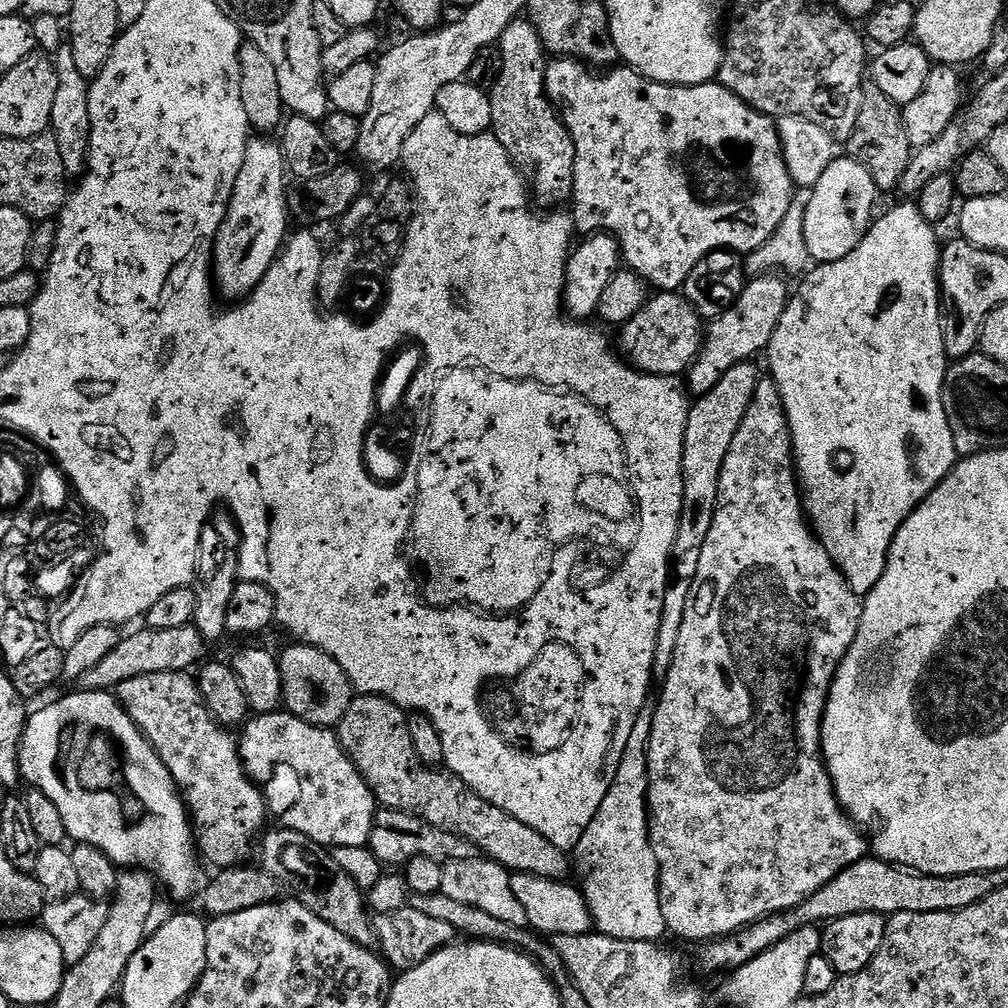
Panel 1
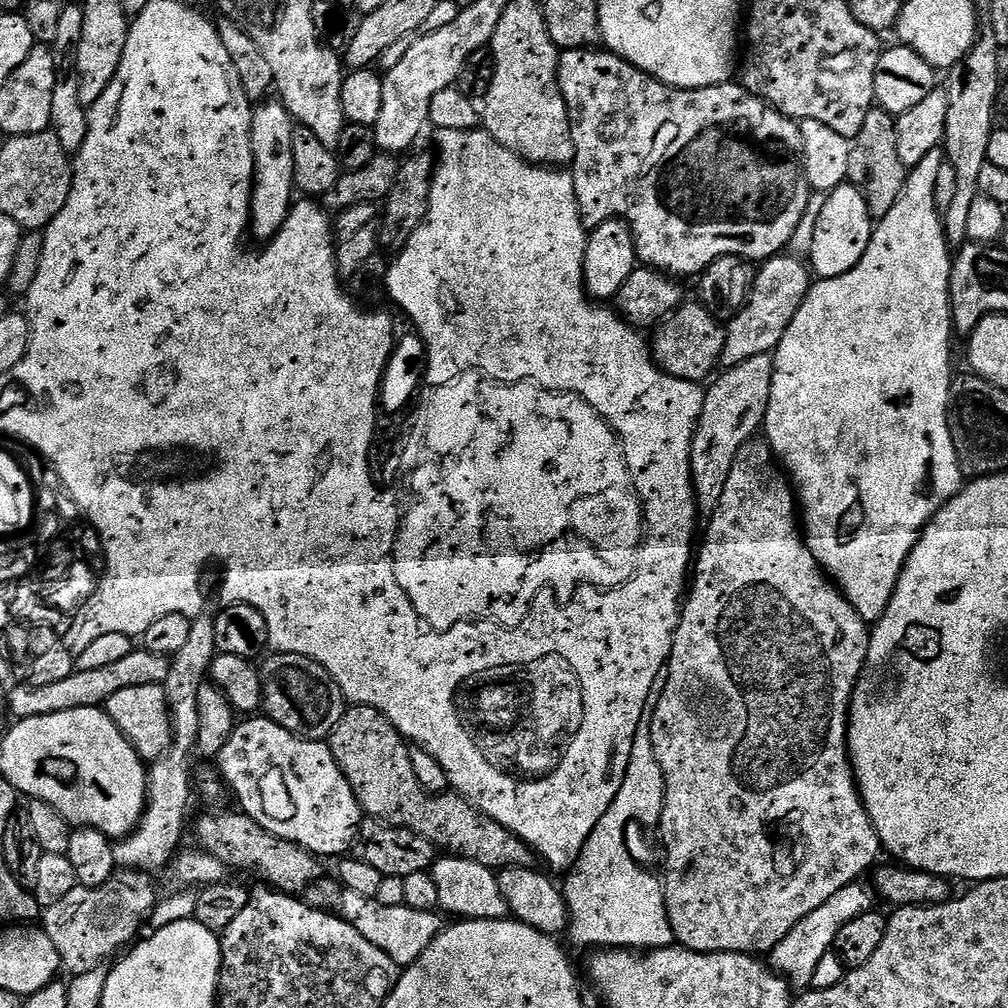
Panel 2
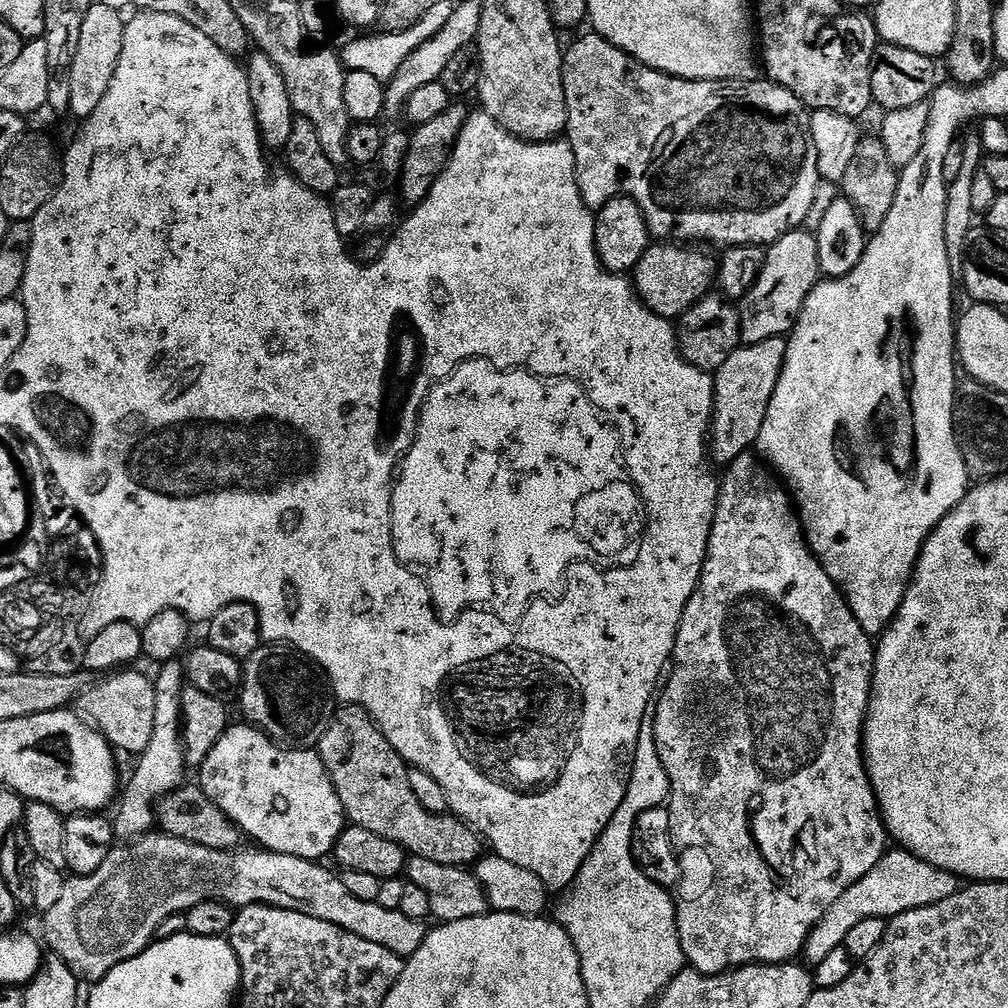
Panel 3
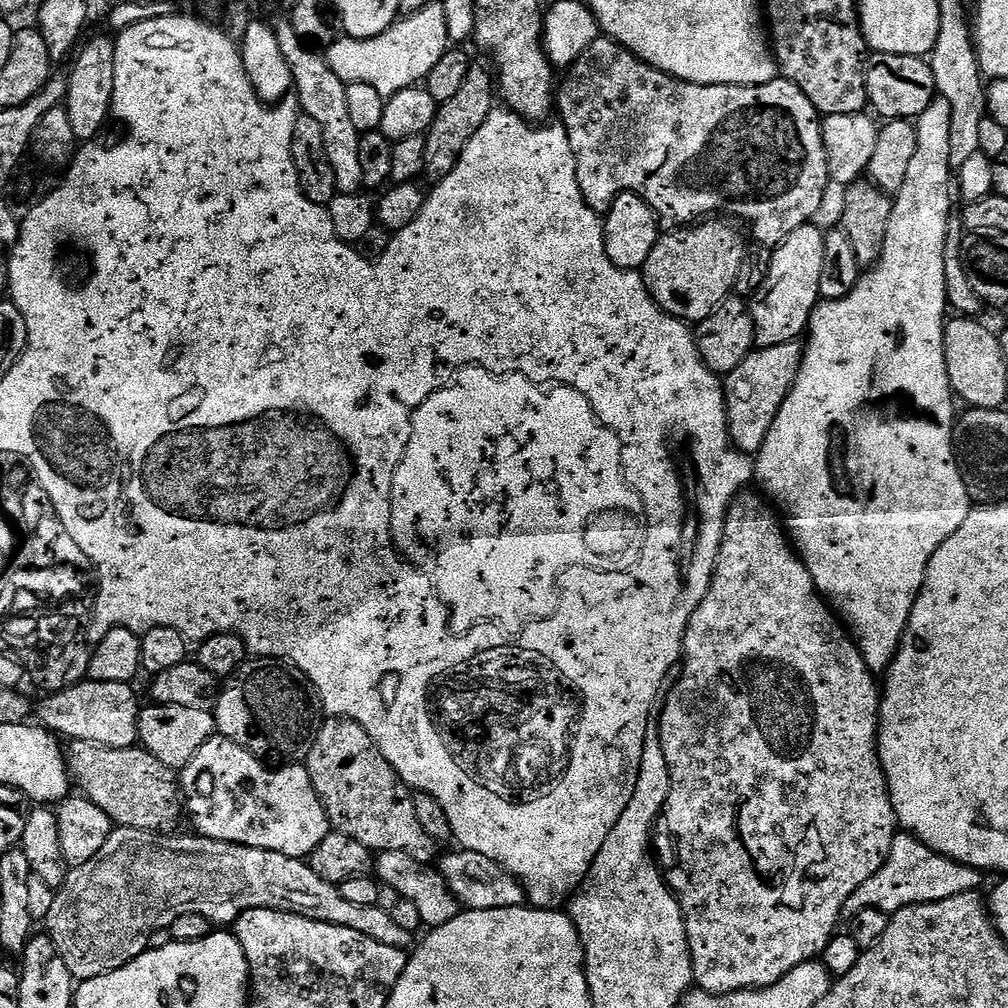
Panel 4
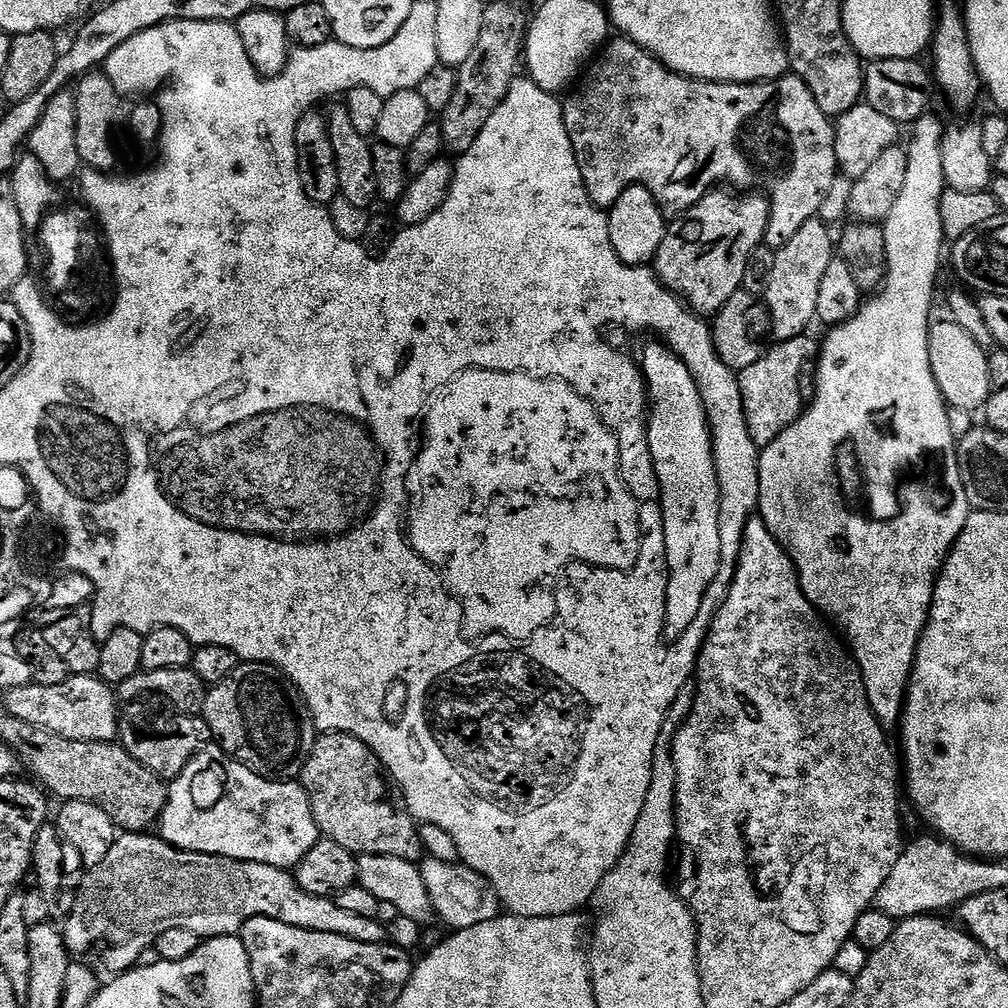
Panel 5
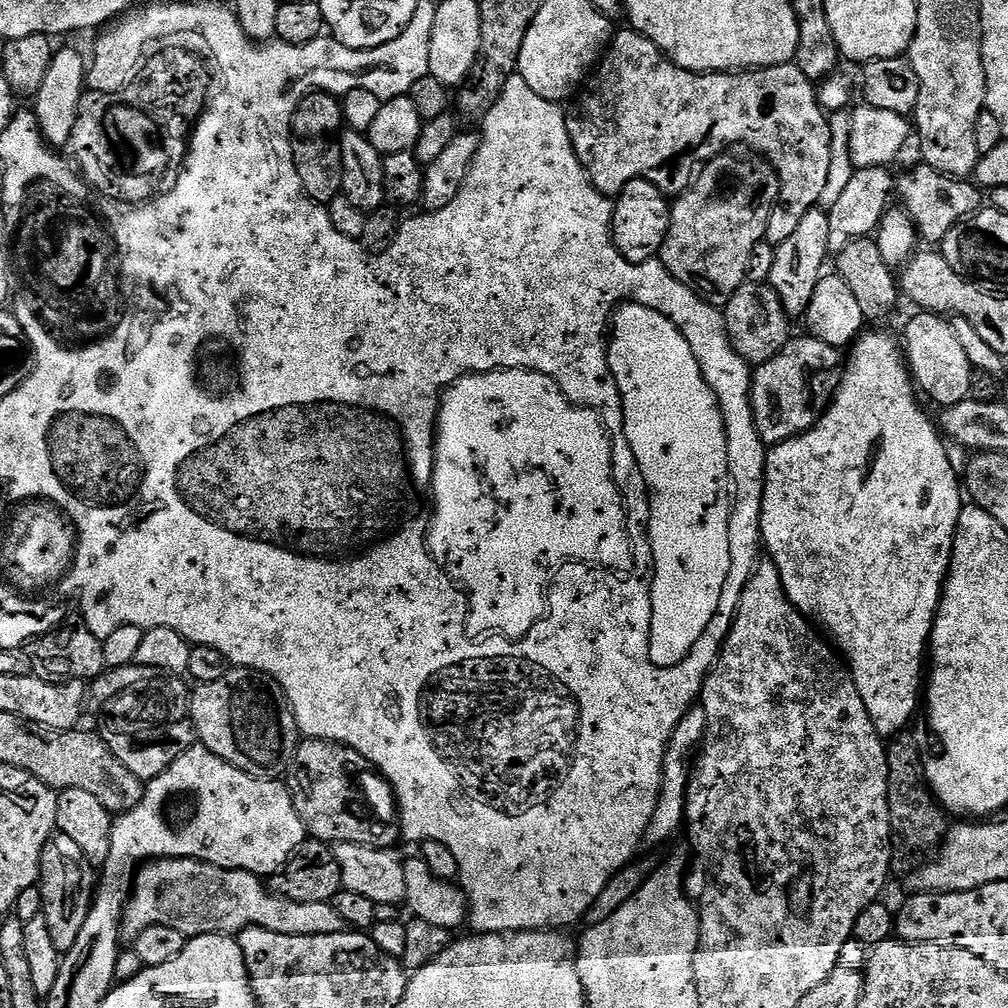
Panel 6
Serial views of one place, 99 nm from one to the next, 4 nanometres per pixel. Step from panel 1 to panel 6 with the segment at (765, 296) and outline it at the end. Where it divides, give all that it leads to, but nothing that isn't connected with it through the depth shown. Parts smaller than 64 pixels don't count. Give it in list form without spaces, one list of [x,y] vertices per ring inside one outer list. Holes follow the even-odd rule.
[[[817,206],[811,208],[798,222],[794,234],[786,238],[786,242],[775,245],[776,257],[774,258],[774,270],[770,270],[770,278],[767,283],[772,285],[778,294],[782,306],[788,311],[789,317],[803,317],[810,300],[817,289],[822,276],[825,275],[824,263],[830,260],[828,251],[828,239],[830,238],[830,222],[825,209]]]

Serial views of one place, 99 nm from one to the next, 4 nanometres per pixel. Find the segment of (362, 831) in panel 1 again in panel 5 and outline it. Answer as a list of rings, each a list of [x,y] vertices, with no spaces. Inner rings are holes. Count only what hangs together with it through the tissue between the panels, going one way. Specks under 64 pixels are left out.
[[[218,746],[202,748],[194,758],[190,758],[182,774],[167,785],[168,797],[158,821],[158,835],[161,840],[187,852],[262,862],[285,870],[295,869],[322,837],[303,784],[291,784],[290,781],[288,778],[259,776],[246,765],[228,757]]]

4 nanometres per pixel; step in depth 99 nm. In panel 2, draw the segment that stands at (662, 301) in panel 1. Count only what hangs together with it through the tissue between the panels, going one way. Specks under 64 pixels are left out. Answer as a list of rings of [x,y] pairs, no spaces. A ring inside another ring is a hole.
[[[681,303],[672,315],[656,325],[650,336],[650,351],[653,361],[660,367],[660,371],[679,380],[704,382],[704,379],[707,381],[717,371],[718,365],[721,363],[724,355],[726,328],[721,321],[714,319],[704,309],[703,304],[688,303]]]

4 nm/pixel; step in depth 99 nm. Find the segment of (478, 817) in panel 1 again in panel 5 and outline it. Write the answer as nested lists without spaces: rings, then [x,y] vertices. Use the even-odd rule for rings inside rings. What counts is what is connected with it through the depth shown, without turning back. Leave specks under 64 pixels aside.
[[[325,732],[317,735],[298,773],[299,783],[303,784],[310,798],[314,822],[318,822],[323,839],[338,842],[338,846],[350,850],[357,857],[393,856],[413,862],[419,861],[425,855],[425,850],[420,841],[417,821],[413,820],[407,811],[400,809],[399,812],[388,801],[388,788],[383,779],[385,780],[385,777],[382,775],[380,759],[357,736],[345,732]]]

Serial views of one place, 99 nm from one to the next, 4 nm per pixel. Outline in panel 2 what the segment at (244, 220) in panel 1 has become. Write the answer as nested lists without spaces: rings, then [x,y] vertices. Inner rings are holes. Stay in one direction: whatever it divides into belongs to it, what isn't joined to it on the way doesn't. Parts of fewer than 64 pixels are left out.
[[[268,98],[257,103],[252,109],[252,121],[250,122],[250,150],[254,160],[254,172],[252,174],[252,215],[250,217],[251,235],[256,235],[260,242],[273,240],[280,233],[286,222],[289,212],[292,210],[294,197],[292,192],[297,191],[294,178],[294,130],[297,125],[292,115],[286,110],[286,106],[279,98]]]

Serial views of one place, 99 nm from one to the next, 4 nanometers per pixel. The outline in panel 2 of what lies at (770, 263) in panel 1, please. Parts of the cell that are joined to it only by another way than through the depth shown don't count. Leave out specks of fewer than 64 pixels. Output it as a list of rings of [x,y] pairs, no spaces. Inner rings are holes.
[[[801,120],[799,121],[799,125],[804,173],[808,176],[808,182],[812,193],[808,198],[806,214],[802,214],[802,222],[798,222],[798,230],[792,236],[790,248],[797,257],[808,258],[811,254],[811,246],[814,241],[814,230],[818,223],[818,216],[822,212],[826,197],[825,194],[832,193],[834,189],[848,180],[850,140],[849,137],[838,134],[834,130],[830,130],[830,126],[826,126],[822,122]]]

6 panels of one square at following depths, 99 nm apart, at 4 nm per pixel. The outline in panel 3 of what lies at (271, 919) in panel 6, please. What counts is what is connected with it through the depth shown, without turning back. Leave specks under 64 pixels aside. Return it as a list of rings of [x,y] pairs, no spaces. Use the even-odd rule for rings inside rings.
[[[156,834],[153,840],[151,838],[144,838],[140,841],[131,841],[127,844],[120,844],[114,846],[106,856],[106,861],[102,862],[102,865],[95,871],[94,874],[88,876],[77,876],[67,879],[64,884],[61,901],[57,905],[52,906],[50,911],[44,914],[44,942],[51,949],[49,951],[53,955],[59,957],[60,960],[66,962],[70,968],[70,972],[75,976],[78,982],[86,984],[93,984],[105,977],[114,966],[120,965],[124,961],[128,961],[130,958],[136,957],[138,954],[142,954],[148,948],[148,945],[153,943],[157,939],[160,927],[167,922],[171,916],[177,916],[177,918],[183,917],[194,906],[198,906],[204,902],[210,902],[215,904],[227,904],[229,908],[233,910],[239,910],[242,908],[249,908],[252,904],[267,904],[269,908],[285,908],[291,912],[297,912],[298,914],[306,914],[310,918],[318,918],[322,922],[330,922],[334,926],[338,926],[342,930],[346,930],[350,934],[358,934],[358,938],[366,938],[366,942],[374,942],[374,946],[382,946],[386,950],[390,950],[394,955],[407,958],[415,954],[415,952],[421,948],[424,944],[424,937],[426,935],[426,928],[419,920],[411,920],[406,918],[403,914],[394,910],[382,910],[382,906],[378,906],[376,903],[362,902],[358,898],[354,898],[346,890],[343,879],[339,875],[335,876],[328,868],[323,868],[323,863],[315,860],[303,860],[302,858],[294,858],[293,856],[287,856],[286,854],[278,854],[277,852],[269,852],[267,850],[255,850],[256,852],[244,852],[245,850],[229,850],[227,852],[219,852],[218,850],[210,850],[206,846],[194,846],[190,842],[182,842],[178,838],[173,836],[166,836],[163,834]]]

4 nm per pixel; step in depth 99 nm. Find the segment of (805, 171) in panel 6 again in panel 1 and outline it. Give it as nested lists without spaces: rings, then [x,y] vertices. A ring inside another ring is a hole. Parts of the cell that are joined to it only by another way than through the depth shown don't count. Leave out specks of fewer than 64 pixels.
[[[556,58],[551,61],[546,70],[546,90],[548,91],[548,98],[560,114],[560,119],[563,120],[564,125],[568,127],[572,134],[572,141],[574,142],[574,150],[576,151],[576,161],[574,162],[574,190],[572,191],[571,203],[576,204],[576,209],[571,209],[570,215],[574,221],[574,228],[580,234],[611,234],[616,237],[617,242],[620,243],[620,251],[622,253],[622,260],[631,271],[637,272],[644,280],[644,283],[651,286],[653,289],[662,292],[674,292],[683,289],[686,278],[694,270],[694,266],[698,266],[698,262],[702,262],[708,257],[711,252],[718,252],[727,250],[737,254],[751,254],[756,249],[761,248],[772,235],[778,230],[778,226],[786,218],[786,214],[792,205],[792,198],[794,195],[794,185],[790,176],[790,170],[786,164],[784,157],[784,150],[780,145],[780,134],[778,131],[778,124],[773,117],[765,116],[764,113],[754,110],[746,102],[742,102],[742,98],[738,98],[730,90],[726,90],[723,84],[719,82],[709,82],[707,84],[660,84],[657,80],[647,80],[641,72],[637,72],[634,68],[627,66],[612,66],[607,69],[605,76],[595,76],[593,69],[587,63],[581,62],[575,58]]]

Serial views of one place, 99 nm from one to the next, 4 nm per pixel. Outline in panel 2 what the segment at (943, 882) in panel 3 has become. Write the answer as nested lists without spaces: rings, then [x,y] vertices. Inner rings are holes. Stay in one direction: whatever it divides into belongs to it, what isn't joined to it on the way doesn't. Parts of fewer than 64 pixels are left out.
[[[853,882],[838,890],[838,894],[834,894],[825,904],[818,906],[818,910],[806,914],[806,918],[802,918],[802,922],[798,922],[798,926],[794,926],[794,930],[790,930],[790,934],[786,934],[786,938],[782,938],[782,942],[778,942],[778,946],[772,948],[770,953],[772,971],[780,973],[790,982],[793,989],[807,989],[811,985],[814,969],[822,959],[822,954],[833,951],[838,930],[842,930],[846,922],[858,918],[863,912],[873,911],[872,900],[874,901],[873,889],[869,885],[867,888],[864,882]]]

